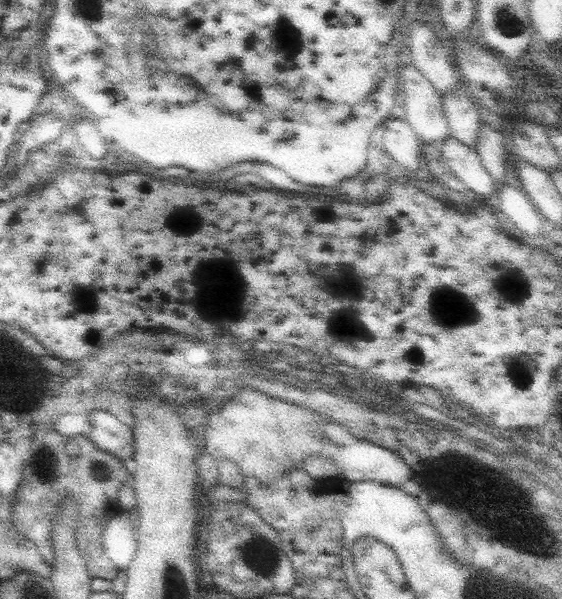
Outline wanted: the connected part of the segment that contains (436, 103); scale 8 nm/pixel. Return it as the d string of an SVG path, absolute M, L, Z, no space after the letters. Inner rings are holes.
M407 65L401 71L401 85L403 85L403 107L405 107L405 121L411 125L415 135L423 143L443 143L451 137L447 125L447 113L443 111L439 93L425 75L421 75L415 65Z

